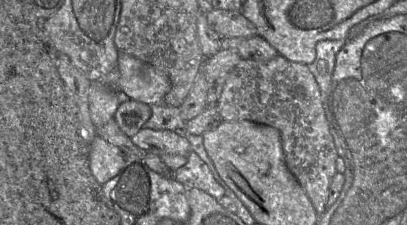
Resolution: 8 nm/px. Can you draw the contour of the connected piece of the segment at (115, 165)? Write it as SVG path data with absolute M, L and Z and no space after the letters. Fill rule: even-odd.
M96 136L89 145L89 161L92 174L103 185L122 169L125 155L117 146Z

